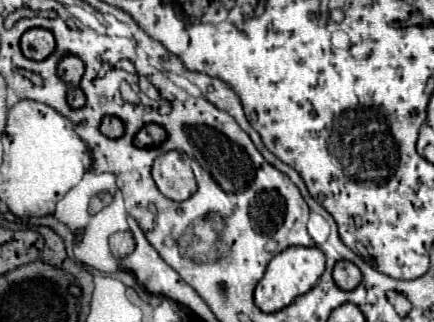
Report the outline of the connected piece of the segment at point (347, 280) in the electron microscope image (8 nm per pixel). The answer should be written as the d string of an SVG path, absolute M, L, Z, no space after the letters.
M338 260L338 264L334 266L334 282L342 288L342 290L354 290L362 280L360 270L348 262L348 260Z

